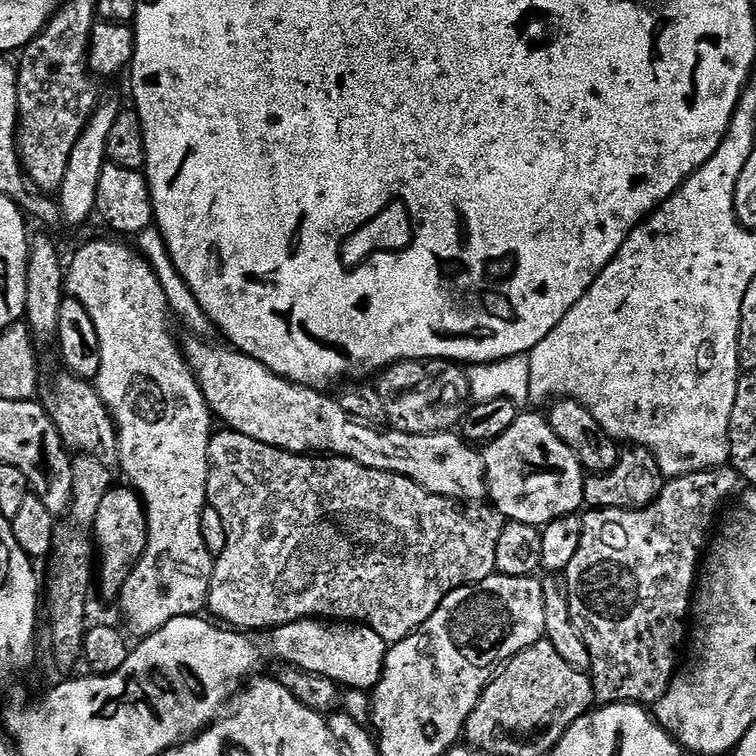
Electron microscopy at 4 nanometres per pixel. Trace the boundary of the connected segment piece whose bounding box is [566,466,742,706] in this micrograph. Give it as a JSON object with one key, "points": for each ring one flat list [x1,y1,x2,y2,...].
{"points":[[731,466,708,468,704,472,691,472,685,476,669,479,663,490,660,491,660,495,656,497,655,502,649,504,646,508,633,508,632,510,601,508,583,513,582,543,578,546,578,554,574,554,574,562,570,562,570,566,566,569,566,579,568,581,568,597,570,598,570,618,582,638,582,642,586,642,586,650,590,650,592,690,595,699,601,705,638,704,641,706,655,706,662,698,662,694,666,694,666,690,672,684,678,672,676,659,680,656,680,647,683,644,685,647,686,644,686,633,690,628,690,609,694,599,694,589,698,583,698,573,702,567,702,557,709,547,714,525,721,515,720,507,728,499,731,501,741,491,740,482,742,483,740,472]]}

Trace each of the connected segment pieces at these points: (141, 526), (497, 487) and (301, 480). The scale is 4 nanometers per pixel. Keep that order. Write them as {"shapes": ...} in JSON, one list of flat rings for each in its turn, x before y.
{"shapes":[[[113,486,106,498,102,498,102,510,98,510,94,529,98,560,104,563,104,592,114,598,121,595,134,562,140,559,148,545,148,514,144,511,144,502,131,487,123,487]],[[532,412,526,413,525,416,524,413,517,415,514,426,510,426,510,430,503,432,485,448,488,449,483,449,482,455,488,475,488,496,496,503,495,511,505,521,543,526,549,524,551,520,579,513,585,507,584,468,578,462,574,450,570,450,570,446,566,446,566,442,562,442,562,438,554,434,554,430,543,415,535,416]],[[231,430,220,431,213,435,208,451,208,504,218,510,218,514,222,514,228,530,226,550,222,550,222,554,215,557,212,585,208,591,207,607,210,612,212,608,211,615,217,621,236,630,271,630,280,628,283,624,294,624,298,620,313,618,323,618,328,622,355,622,374,629,383,640,393,645,421,628,451,592,482,582,496,572,498,538,502,524,495,511,483,512,480,506,465,506,463,503,447,500,445,496,426,490,418,482,402,474,367,468,344,456,287,452,281,448,266,446,266,442,246,438,246,434]]]}

